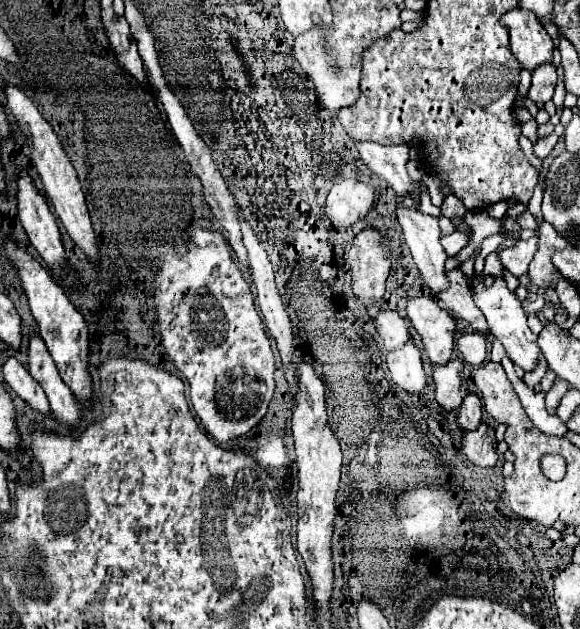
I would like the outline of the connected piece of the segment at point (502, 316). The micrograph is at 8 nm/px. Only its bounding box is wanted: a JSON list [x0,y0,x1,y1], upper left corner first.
[468,275,540,371]

